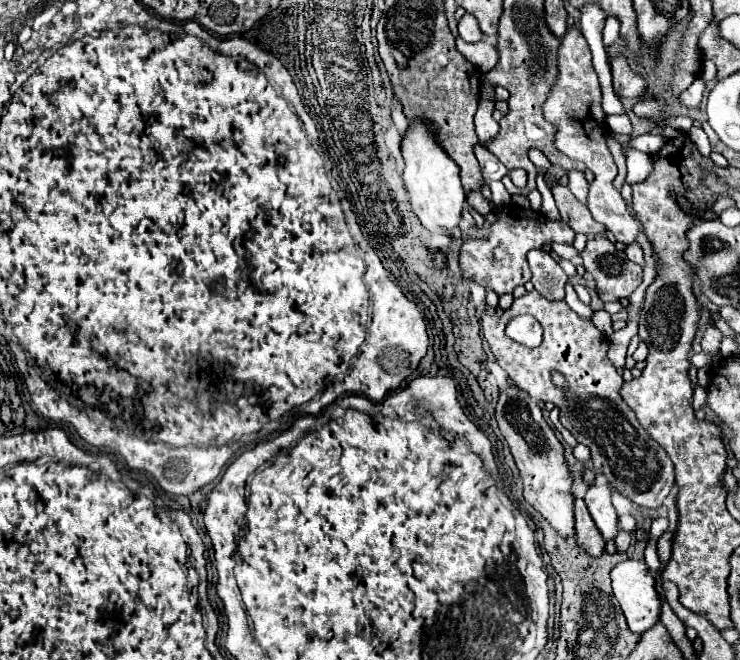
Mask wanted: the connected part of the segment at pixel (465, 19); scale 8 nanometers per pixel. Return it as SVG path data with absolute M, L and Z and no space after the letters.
M464 14L462 16L462 20L458 22L458 34L460 34L460 38L462 40L466 40L466 42L478 42L478 40L482 40L482 30L478 28L478 22L476 22L476 18L472 16L472 14Z

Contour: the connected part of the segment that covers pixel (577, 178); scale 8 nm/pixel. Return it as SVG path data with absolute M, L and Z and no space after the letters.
M570 170L568 172L568 188L572 190L572 194L582 200L586 204L586 192L588 192L588 182L584 178L584 172L580 170Z

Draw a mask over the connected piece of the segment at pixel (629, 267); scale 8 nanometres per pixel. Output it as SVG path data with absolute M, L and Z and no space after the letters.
M604 234L586 242L582 260L586 272L596 280L602 302L628 298L642 284L642 266L626 260L624 250L618 250Z

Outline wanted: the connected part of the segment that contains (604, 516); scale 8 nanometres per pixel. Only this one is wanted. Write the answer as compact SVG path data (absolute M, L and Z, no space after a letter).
M590 486L584 500L604 540L614 540L618 534L618 516L610 502L610 486Z

